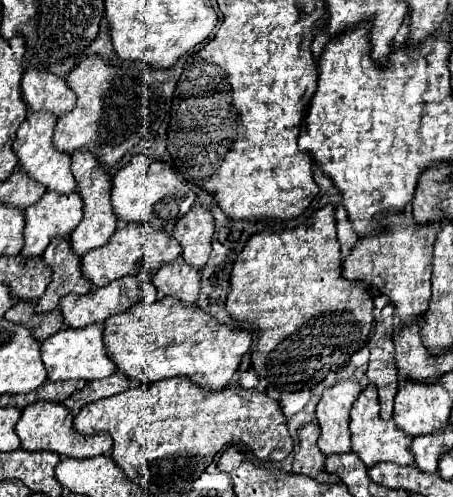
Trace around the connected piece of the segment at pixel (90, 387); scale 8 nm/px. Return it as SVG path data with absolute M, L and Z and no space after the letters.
M114 372L112 376L108 378L102 378L102 380L94 380L94 382L88 382L82 390L74 392L74 396L70 396L64 406L70 408L74 414L84 408L86 404L92 404L96 400L102 400L102 398L110 398L110 396L116 396L116 394L122 394L128 390L128 378L122 374L122 372Z

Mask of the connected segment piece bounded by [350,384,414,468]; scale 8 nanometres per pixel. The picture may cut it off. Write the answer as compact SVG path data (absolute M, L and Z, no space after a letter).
M368 384L354 402L352 412L350 412L350 432L352 432L352 452L366 464L366 468L372 468L378 462L394 462L402 466L414 464L414 454L410 450L412 438L400 432L392 420L390 422L380 420L378 394L376 394L374 384Z

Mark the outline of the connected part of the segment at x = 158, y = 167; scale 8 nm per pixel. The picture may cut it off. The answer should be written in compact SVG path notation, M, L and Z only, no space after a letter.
M146 154L134 156L128 166L124 166L122 170L116 172L116 176L114 176L114 180L112 180L112 196L110 196L114 214L116 214L116 218L118 218L122 224L132 224L132 222L134 222L134 224L144 224L144 222L148 222L150 226L164 228L166 234L172 234L174 224L192 208L194 198L196 198L196 194L192 192L192 188L188 186L186 180L182 180L168 164L158 162L158 160L154 160L154 158L148 158Z

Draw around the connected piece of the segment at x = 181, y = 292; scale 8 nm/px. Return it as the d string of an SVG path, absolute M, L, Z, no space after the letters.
M186 262L162 266L154 276L154 286L162 296L174 296L182 304L194 304L200 292L200 272Z

